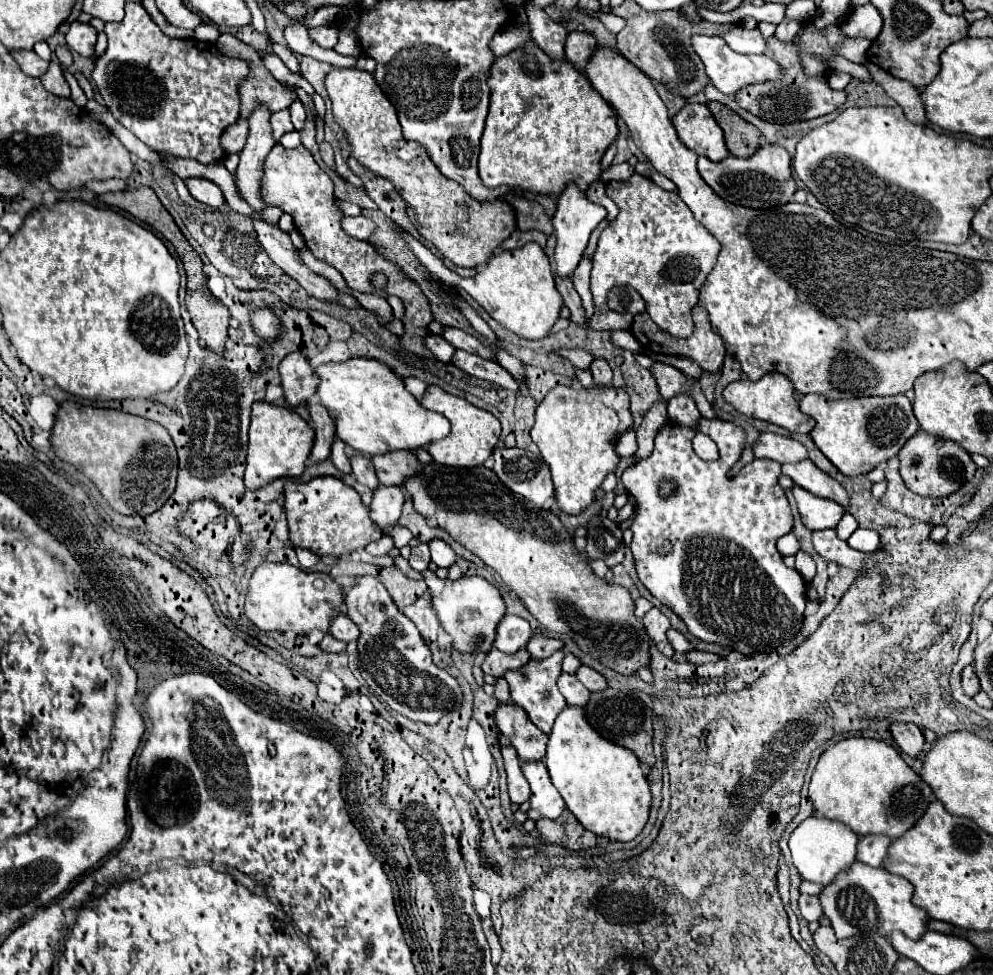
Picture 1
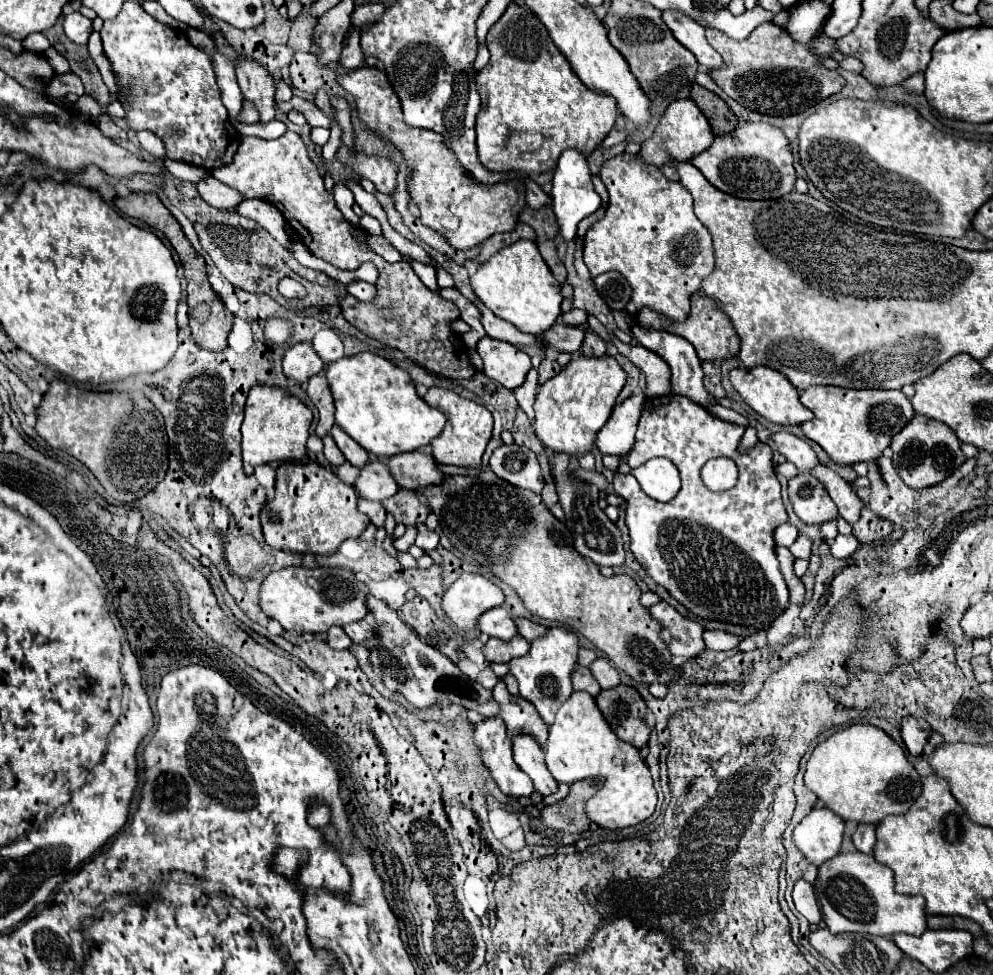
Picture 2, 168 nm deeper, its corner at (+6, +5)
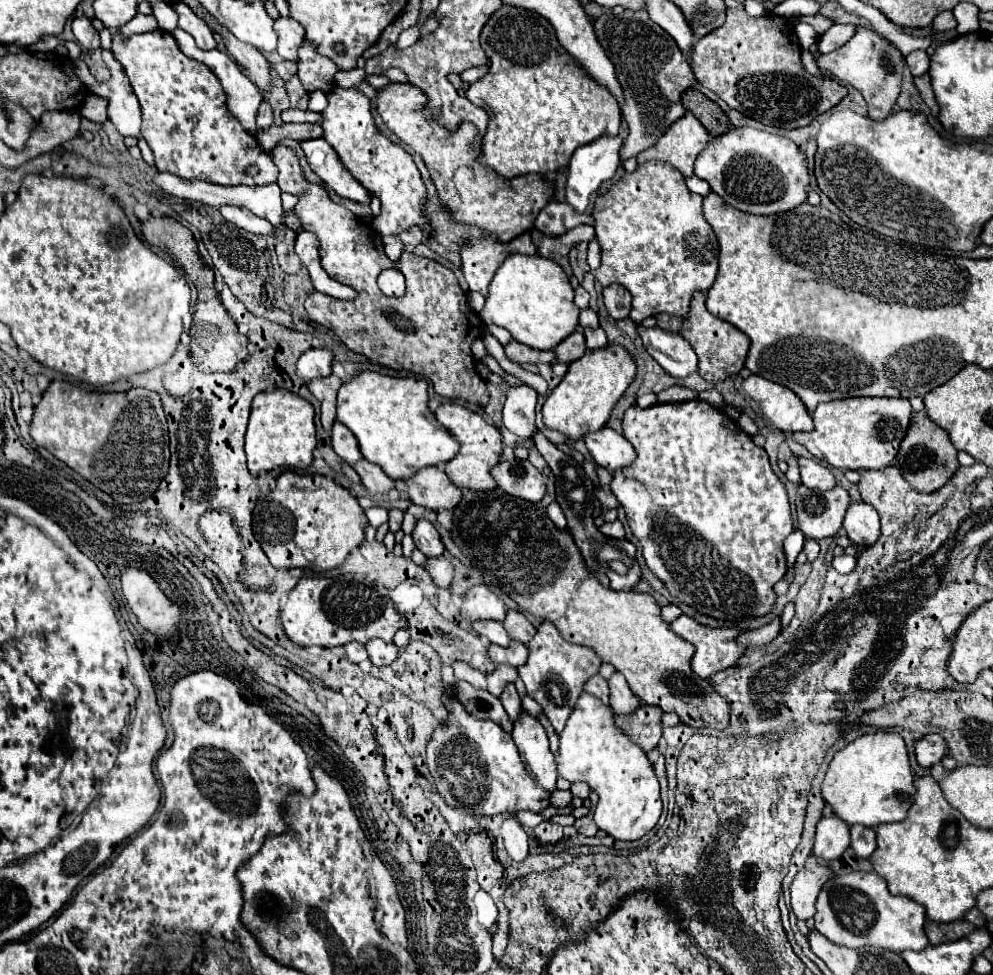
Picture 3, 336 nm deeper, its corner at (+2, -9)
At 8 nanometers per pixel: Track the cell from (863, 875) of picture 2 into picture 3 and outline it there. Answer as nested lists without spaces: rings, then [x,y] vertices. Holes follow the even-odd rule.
[[[850,872],[842,876],[832,876],[824,886],[816,902],[816,930],[824,934],[830,942],[846,948],[862,948],[862,946],[878,946],[892,952],[904,950],[924,950],[928,946],[928,938],[924,934],[926,912],[918,902],[910,902],[910,898],[898,898],[888,892],[888,884],[882,876],[874,872]]]

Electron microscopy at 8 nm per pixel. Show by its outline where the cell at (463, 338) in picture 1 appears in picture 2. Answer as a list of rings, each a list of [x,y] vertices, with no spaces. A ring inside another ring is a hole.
[[[490,336],[478,342],[478,354],[484,362],[484,374],[488,378],[494,378],[508,390],[520,388],[526,380],[528,370],[532,368],[530,356],[526,352],[522,352],[514,344],[494,340]]]

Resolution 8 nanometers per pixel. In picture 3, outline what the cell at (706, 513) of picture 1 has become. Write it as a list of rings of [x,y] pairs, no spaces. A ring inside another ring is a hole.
[[[688,400],[688,402],[676,402],[676,404],[656,404],[650,408],[630,408],[624,414],[622,420],[626,438],[632,442],[632,446],[638,452],[638,458],[634,460],[634,464],[630,464],[626,470],[618,470],[618,474],[614,474],[614,480],[610,484],[612,494],[618,498],[618,502],[622,504],[624,512],[626,512],[626,520],[628,526],[632,530],[632,534],[638,538],[640,546],[642,546],[642,556],[646,560],[646,566],[652,570],[652,574],[656,578],[660,578],[666,586],[666,590],[678,598],[680,602],[692,606],[694,610],[698,610],[704,616],[716,618],[716,620],[746,620],[746,618],[760,618],[766,616],[774,604],[776,604],[776,594],[772,590],[772,586],[784,578],[786,574],[786,556],[784,556],[784,548],[782,542],[784,538],[794,530],[792,526],[792,514],[790,514],[790,506],[788,506],[788,496],[786,496],[786,488],[784,484],[778,480],[778,476],[772,472],[770,464],[768,464],[768,454],[764,448],[758,448],[750,436],[740,430],[740,426],[736,422],[730,422],[730,418],[726,418],[720,410],[712,408],[710,404],[702,402],[702,400]]]

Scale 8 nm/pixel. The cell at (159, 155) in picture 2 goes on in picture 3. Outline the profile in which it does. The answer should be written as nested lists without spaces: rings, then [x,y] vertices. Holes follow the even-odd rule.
[[[102,50],[102,60],[110,70],[110,80],[104,84],[94,84],[92,92],[108,100],[108,118],[114,122],[122,136],[140,138],[142,112],[138,106],[138,98],[130,90],[130,82],[110,50]]]

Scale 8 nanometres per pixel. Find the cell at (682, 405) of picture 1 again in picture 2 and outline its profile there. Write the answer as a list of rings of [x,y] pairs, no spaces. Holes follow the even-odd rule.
[[[634,326],[632,328],[632,334],[636,336],[636,340],[646,346],[648,350],[656,352],[662,360],[666,360],[666,364],[670,366],[672,370],[672,394],[680,394],[680,396],[688,396],[690,400],[694,400],[696,404],[704,406],[704,408],[710,408],[716,404],[716,398],[712,394],[706,392],[704,384],[702,384],[702,368],[700,368],[700,358],[696,356],[696,350],[694,346],[678,336],[678,334],[670,334],[670,332],[662,332],[662,330],[648,330],[648,328],[642,328],[642,326]]]

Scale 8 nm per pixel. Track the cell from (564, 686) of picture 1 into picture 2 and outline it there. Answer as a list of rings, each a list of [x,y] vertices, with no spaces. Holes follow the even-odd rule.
[[[578,666],[576,668],[576,672],[572,674],[572,684],[574,684],[574,690],[586,690],[592,696],[598,696],[600,690],[602,690],[598,680],[594,680],[590,668],[586,668],[586,666]]]

